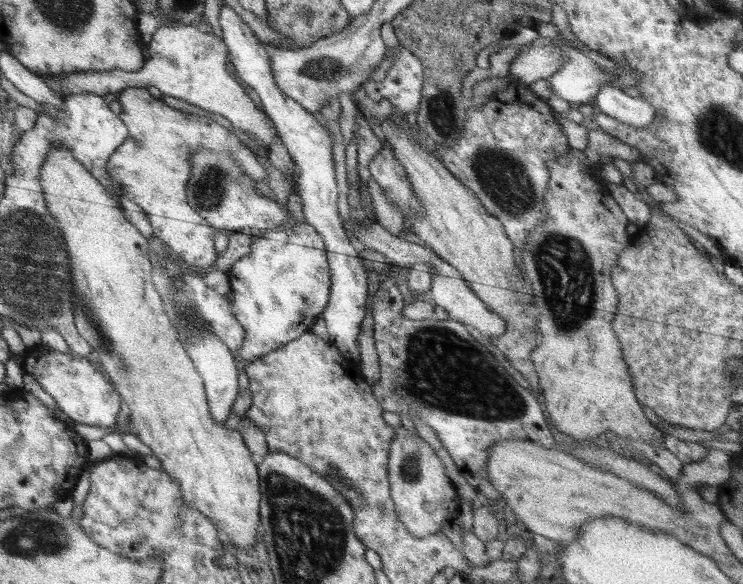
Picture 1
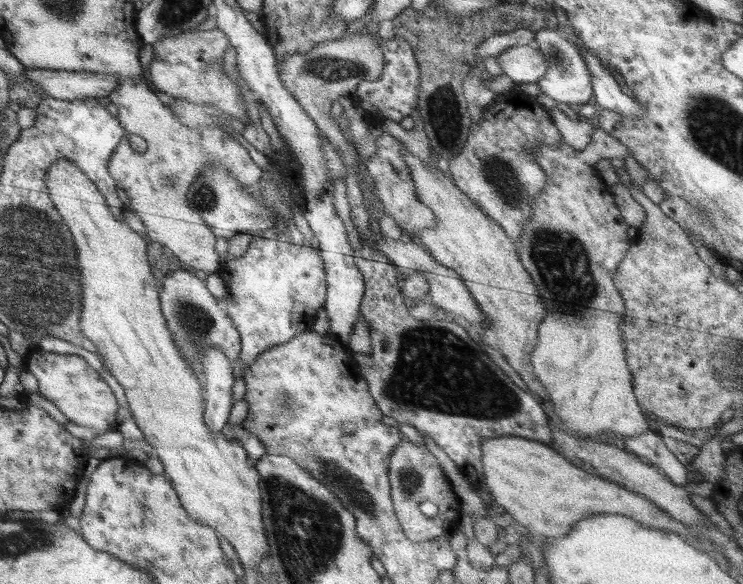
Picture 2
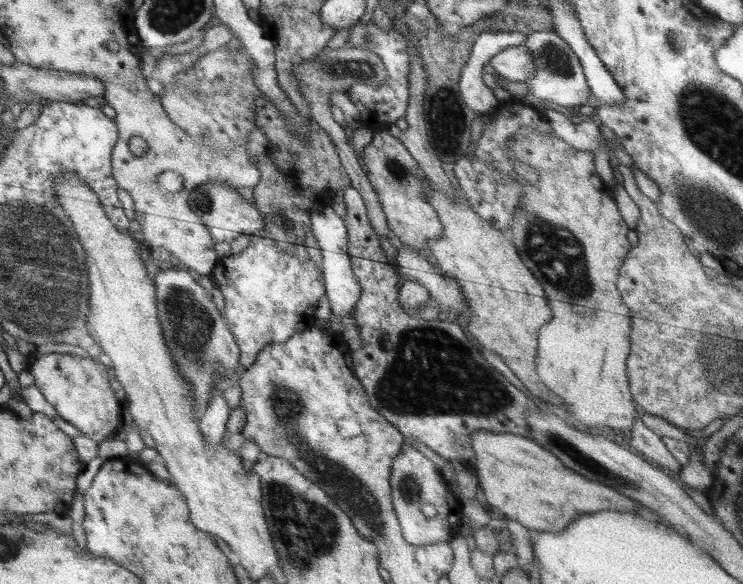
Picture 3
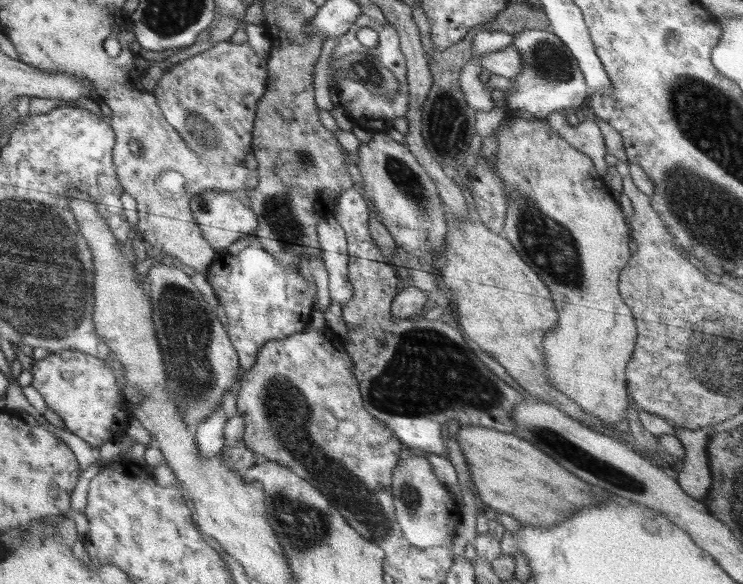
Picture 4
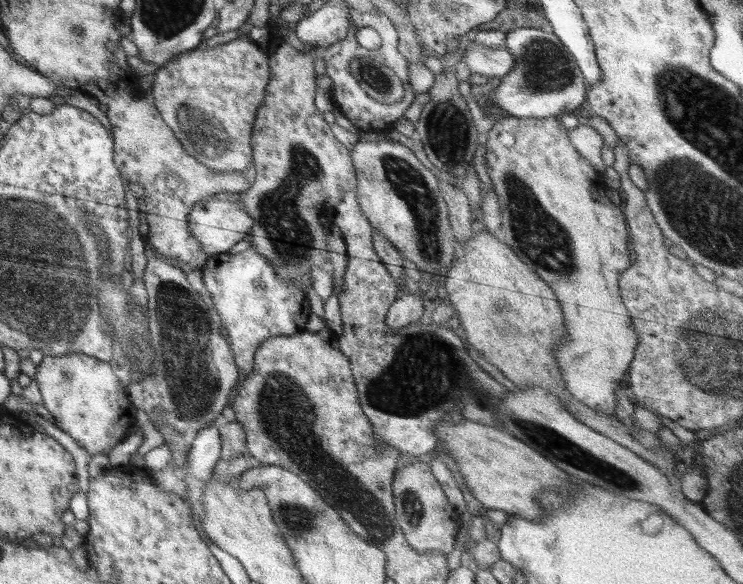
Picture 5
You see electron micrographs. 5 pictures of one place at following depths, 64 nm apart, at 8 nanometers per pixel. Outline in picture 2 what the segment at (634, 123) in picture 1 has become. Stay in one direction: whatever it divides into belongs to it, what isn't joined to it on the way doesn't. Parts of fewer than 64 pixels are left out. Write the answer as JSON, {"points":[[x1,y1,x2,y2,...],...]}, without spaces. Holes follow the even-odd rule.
{"points":[[580,38,579,41,581,45,574,45,585,60,588,72,591,74,591,85,596,102,598,102,603,109,613,110,615,113,620,113,631,119,641,119,645,115,645,108,643,108,643,106,641,106,639,102,636,102,632,97,622,92,614,77,608,72,608,69,602,65,601,60,594,52,587,50,586,46,583,47,584,44,581,42]]}

